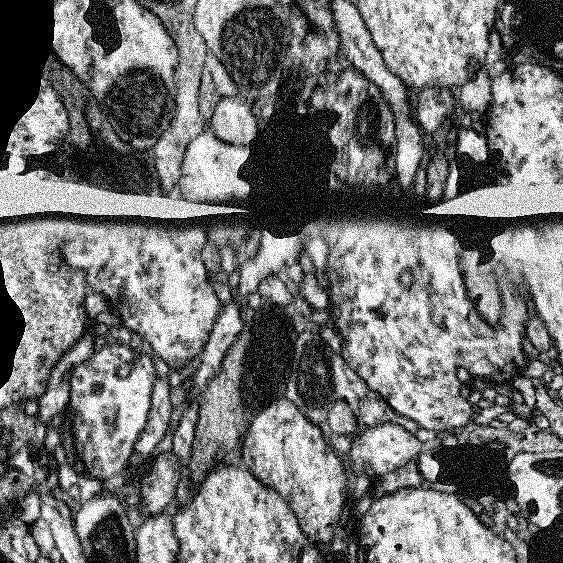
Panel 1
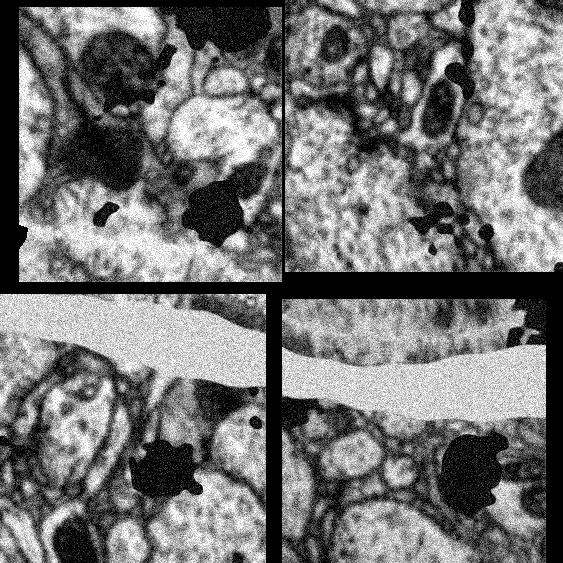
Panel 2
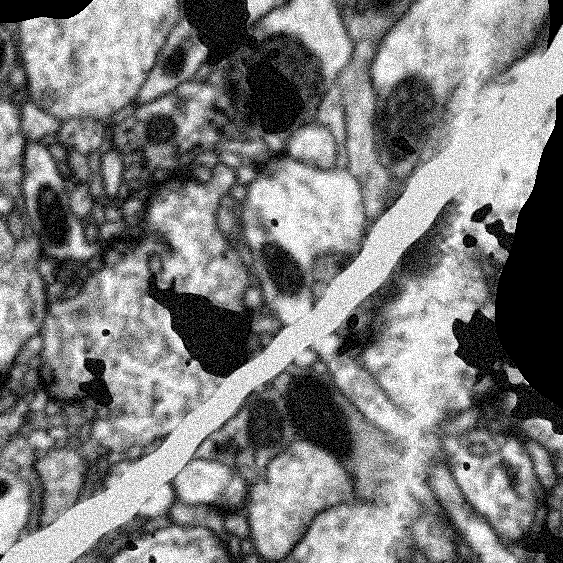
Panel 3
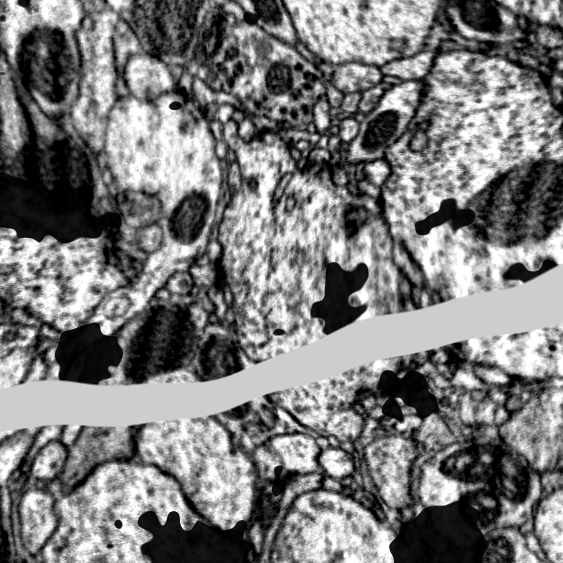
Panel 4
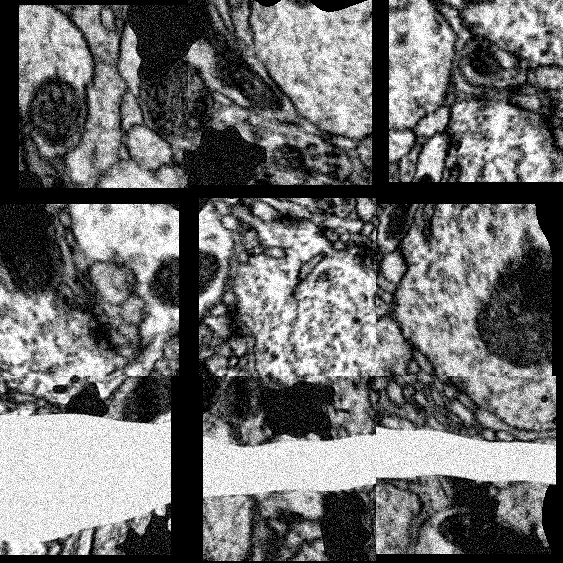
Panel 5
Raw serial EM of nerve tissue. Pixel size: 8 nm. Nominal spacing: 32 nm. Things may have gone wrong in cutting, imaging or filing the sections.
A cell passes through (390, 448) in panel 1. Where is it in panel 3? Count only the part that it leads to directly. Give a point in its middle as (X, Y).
(202, 482)

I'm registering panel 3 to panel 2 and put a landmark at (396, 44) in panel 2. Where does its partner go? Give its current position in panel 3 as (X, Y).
(95, 146)

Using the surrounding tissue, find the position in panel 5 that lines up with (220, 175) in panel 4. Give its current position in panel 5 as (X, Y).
(230, 241)

